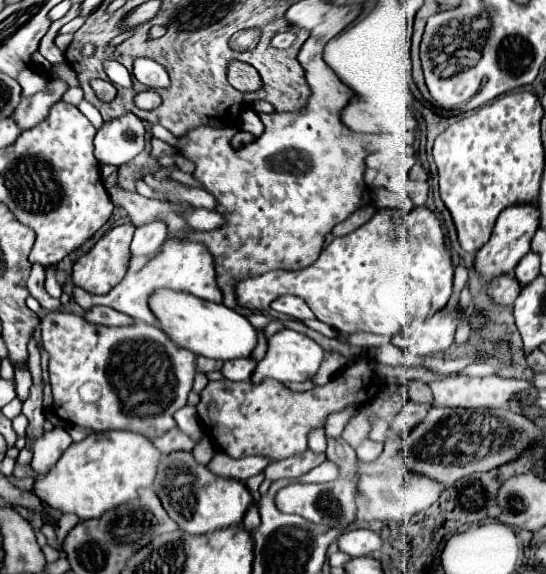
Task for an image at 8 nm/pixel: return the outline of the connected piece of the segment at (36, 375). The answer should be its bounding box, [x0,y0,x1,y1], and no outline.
[29,338,41,384]

